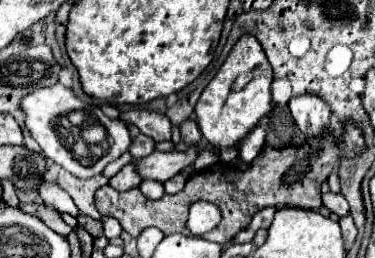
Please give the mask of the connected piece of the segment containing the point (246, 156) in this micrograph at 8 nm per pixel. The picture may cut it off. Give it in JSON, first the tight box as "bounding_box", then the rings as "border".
{"bounding_box":[238,126,266,162],"border":[[[256,126],[244,140],[242,140],[242,144],[238,146],[238,158],[242,160],[242,162],[252,162],[258,154],[260,154],[260,150],[262,150],[262,146],[264,146],[264,138],[266,138],[266,132],[260,128],[260,126]]]}

